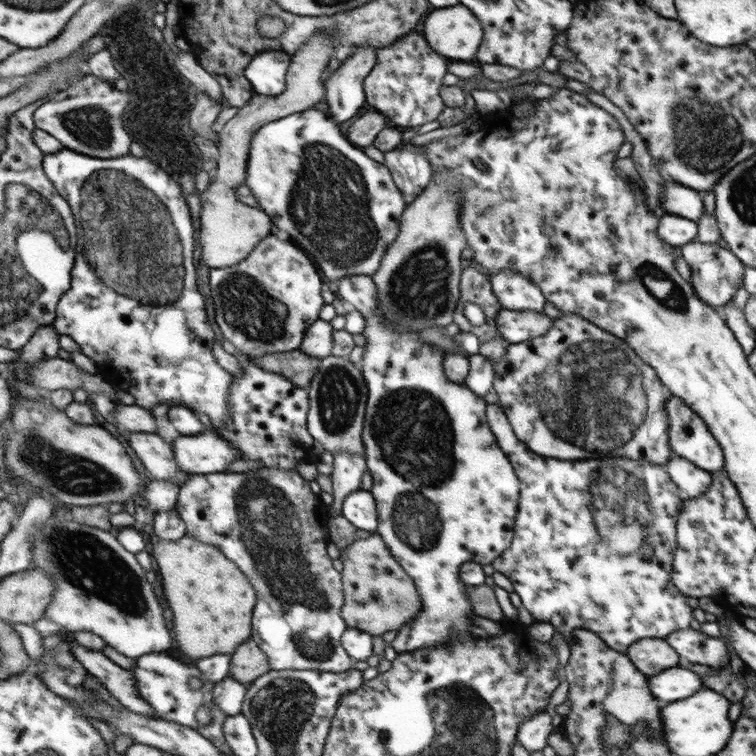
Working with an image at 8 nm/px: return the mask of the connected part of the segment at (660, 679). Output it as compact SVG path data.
M675 666L662 670L663 674L653 676L650 693L661 704L674 702L678 699L685 699L689 694L701 689L700 676L693 673L686 667Z

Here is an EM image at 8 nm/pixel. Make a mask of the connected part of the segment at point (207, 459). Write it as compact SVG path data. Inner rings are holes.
M212 430L191 436L179 435L170 445L178 470L187 476L225 472L228 464L239 459L240 453L233 443L219 438Z

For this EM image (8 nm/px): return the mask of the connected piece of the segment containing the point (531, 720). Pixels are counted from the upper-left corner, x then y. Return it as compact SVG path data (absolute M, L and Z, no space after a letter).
M537 711L519 726L517 742L529 753L541 751L547 746L547 736L554 731L549 714Z

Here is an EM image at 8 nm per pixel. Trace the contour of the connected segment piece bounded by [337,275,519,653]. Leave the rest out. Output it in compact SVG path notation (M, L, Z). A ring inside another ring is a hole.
M366 275L343 277L339 279L337 294L339 294L339 298L342 298L341 301L349 302L364 320L361 333L365 337L365 346L363 347L360 363L363 378L366 379L368 393L366 400L367 418L363 417L362 422L362 441L363 446L367 446L367 454L363 454L363 457L366 459L366 470L369 471L372 478L369 492L374 497L375 502L378 503L378 535L386 543L390 554L402 565L402 569L414 579L414 585L418 589L418 595L422 602L422 609L418 611L414 620L409 621L396 631L390 645L396 653L410 653L412 650L429 649L430 646L445 646L453 645L453 642L459 641L482 640L483 637L488 635L480 632L479 628L474 626L472 622L475 614L467 595L466 585L462 583L461 566L466 562L480 565L490 563L506 548L509 548L518 505L519 482L517 482L517 475L503 451L496 445L495 437L489 430L487 422L485 422L486 414L483 414L483 410L486 410L485 401L481 400L481 397L476 395L474 391L470 391L462 383L451 382L446 377L442 367L445 353L433 344L421 342L418 335L419 331L398 331L382 319L378 309L377 290L371 278Z

